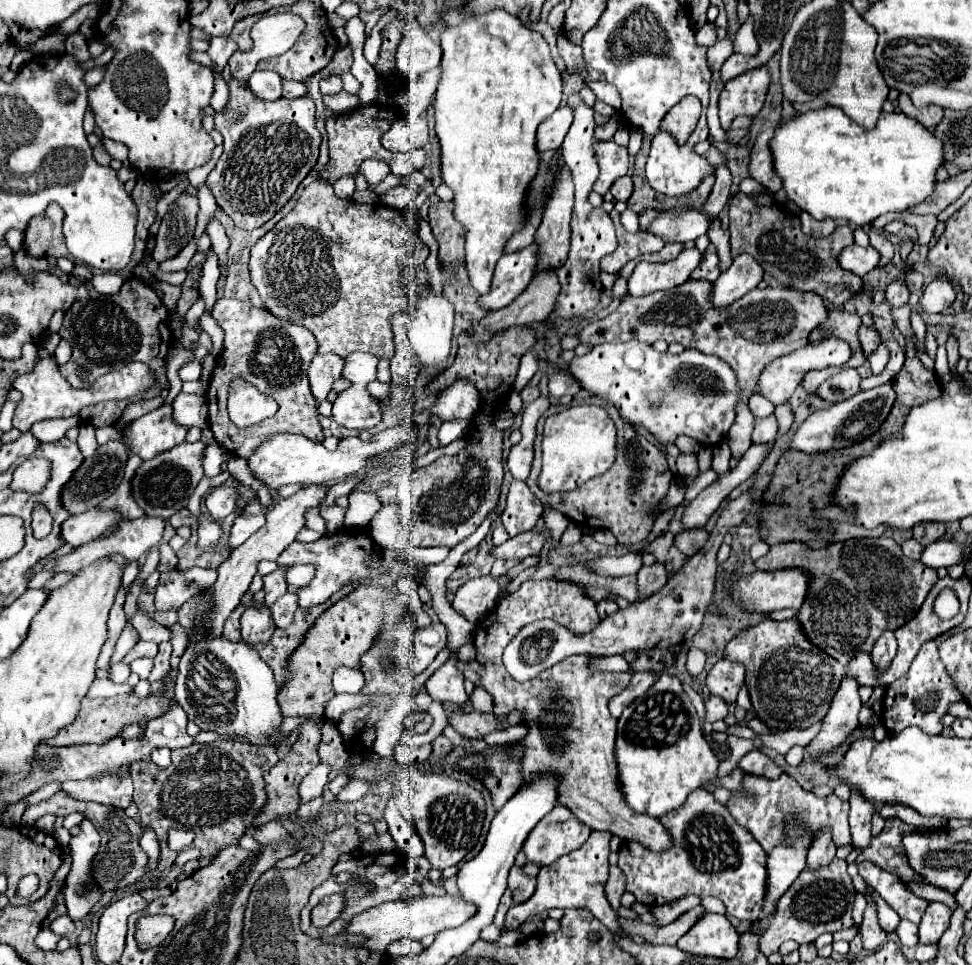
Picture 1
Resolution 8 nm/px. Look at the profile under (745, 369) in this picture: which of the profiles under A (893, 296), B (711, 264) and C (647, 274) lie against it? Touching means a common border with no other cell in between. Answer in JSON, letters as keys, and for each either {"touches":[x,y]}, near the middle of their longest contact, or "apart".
{"A":"apart","B":{"touches":[701,278]},"C":{"touches":[659,291]}}

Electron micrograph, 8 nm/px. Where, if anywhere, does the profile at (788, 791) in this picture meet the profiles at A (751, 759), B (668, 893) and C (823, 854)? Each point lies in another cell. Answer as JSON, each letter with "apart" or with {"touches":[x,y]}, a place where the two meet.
{"A":{"touches":[764,776]},"B":{"touches":[746,829]},"C":{"touches":[828,833]}}

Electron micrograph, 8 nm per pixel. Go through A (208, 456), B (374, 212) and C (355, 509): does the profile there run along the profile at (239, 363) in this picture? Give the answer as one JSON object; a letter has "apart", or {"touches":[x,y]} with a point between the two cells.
{"A":{"touches":[223,447]},"B":{"touches":[295,324]},"C":"apart"}

